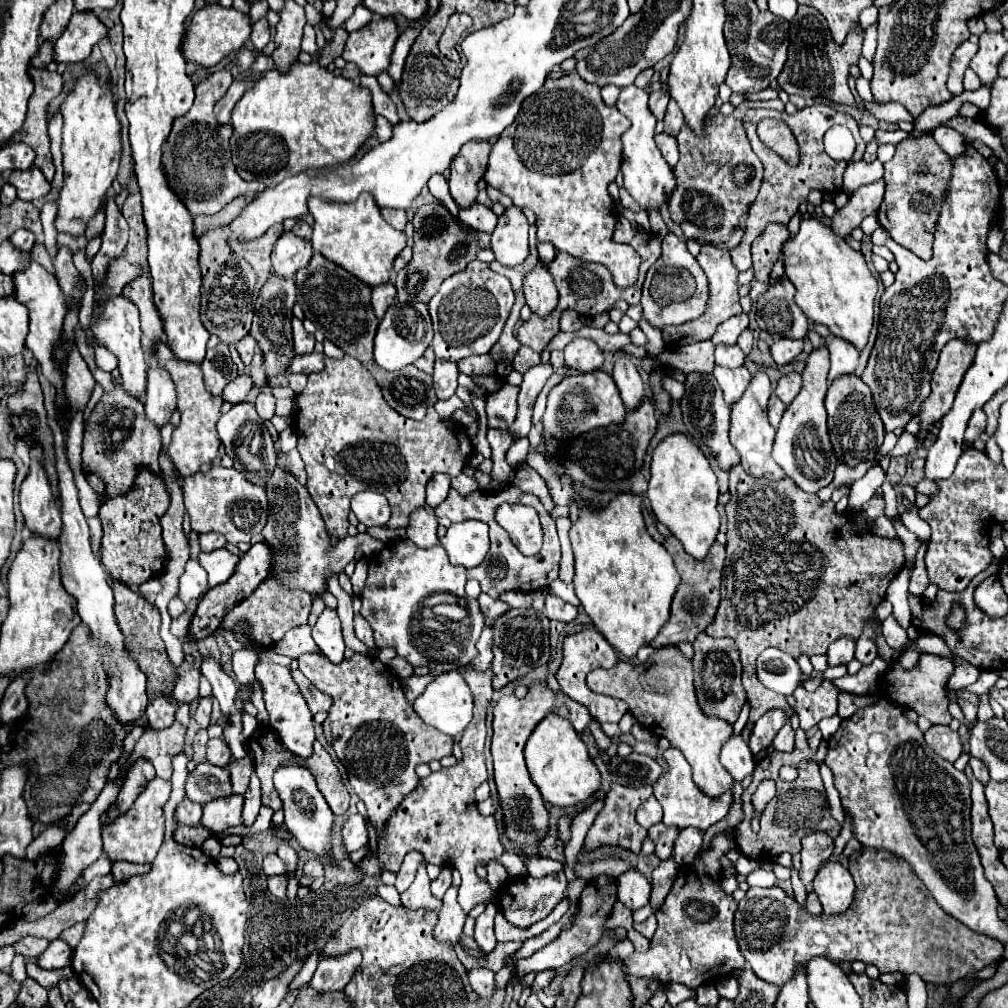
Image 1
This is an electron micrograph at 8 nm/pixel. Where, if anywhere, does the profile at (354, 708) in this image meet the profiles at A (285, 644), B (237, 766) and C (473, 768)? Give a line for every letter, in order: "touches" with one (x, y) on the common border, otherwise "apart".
A: touches (308, 652)
B: apart
C: touches (398, 807)

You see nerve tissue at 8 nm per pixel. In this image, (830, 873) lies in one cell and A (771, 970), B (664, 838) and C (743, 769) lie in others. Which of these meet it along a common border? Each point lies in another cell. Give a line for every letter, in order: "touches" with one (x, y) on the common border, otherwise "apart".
A: touches (853, 895)
B: apart
C: apart

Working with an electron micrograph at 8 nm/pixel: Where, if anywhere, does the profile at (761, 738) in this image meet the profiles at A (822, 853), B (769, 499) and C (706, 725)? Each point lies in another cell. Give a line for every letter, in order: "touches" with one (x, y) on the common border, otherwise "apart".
A: apart
B: touches (770, 709)
C: apart

